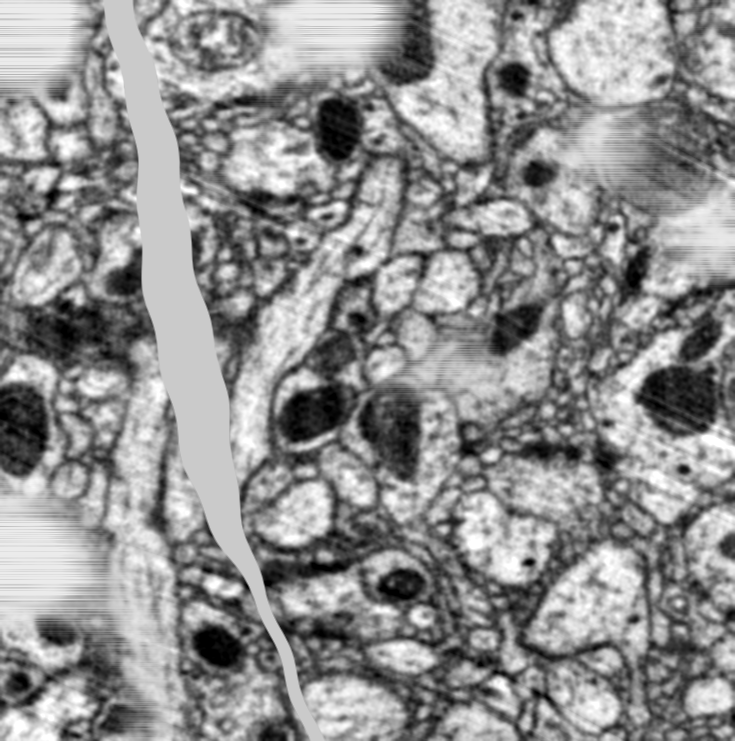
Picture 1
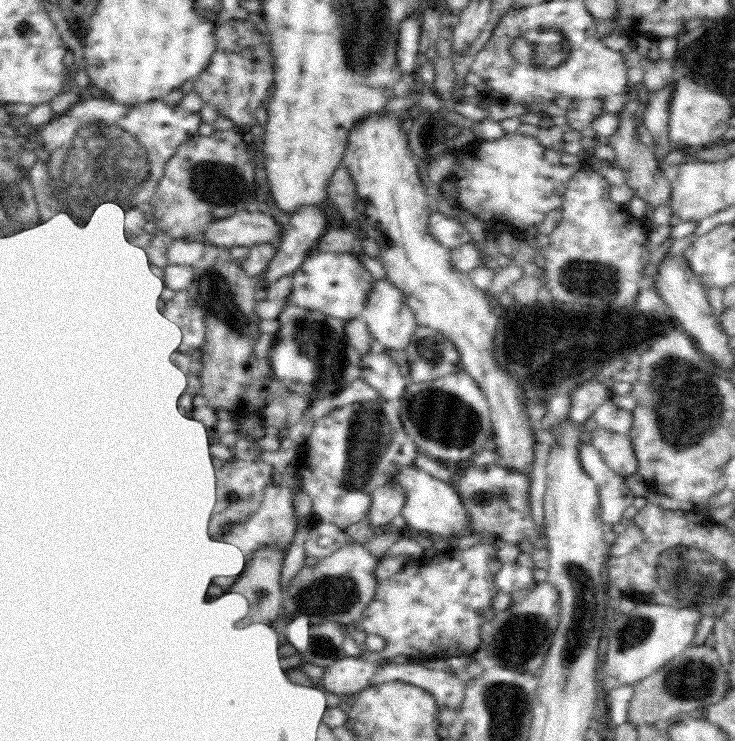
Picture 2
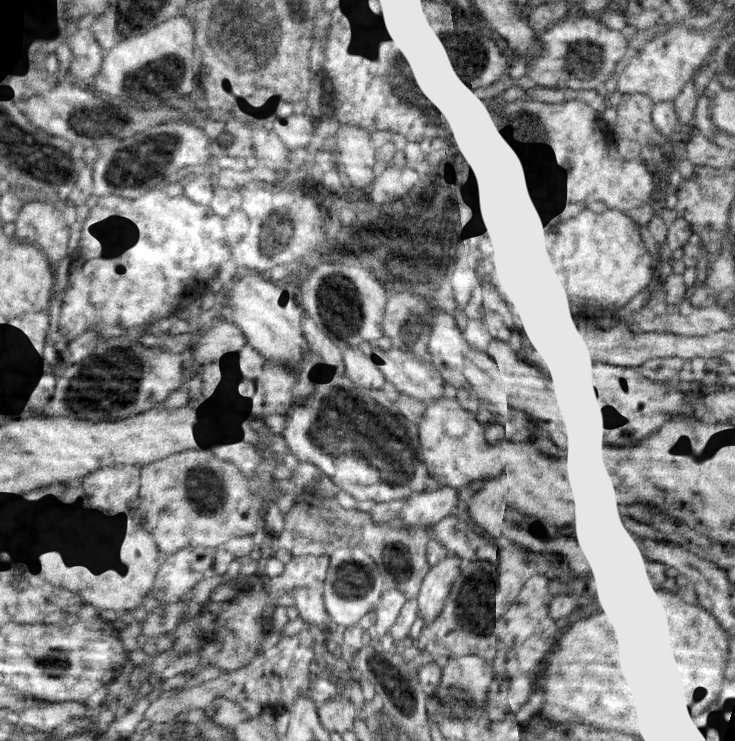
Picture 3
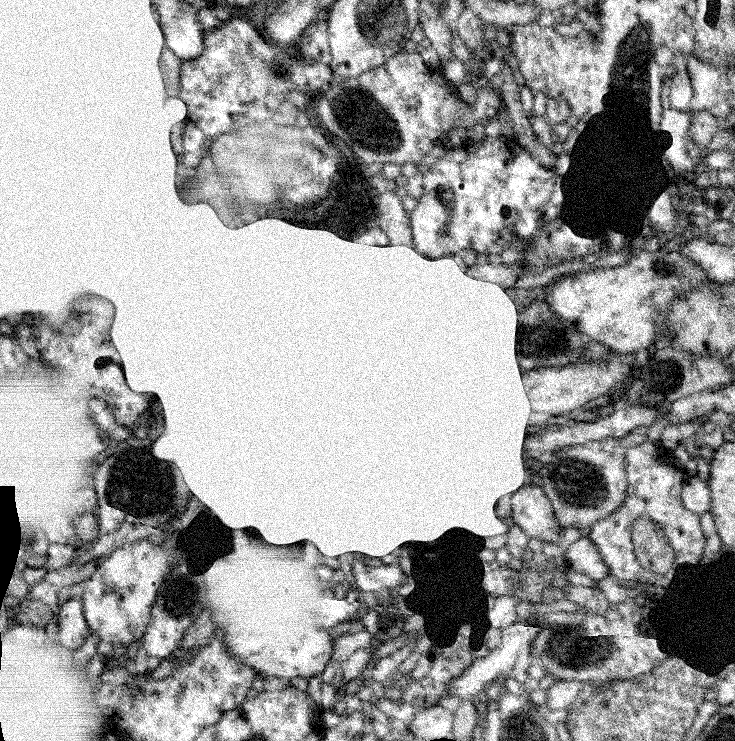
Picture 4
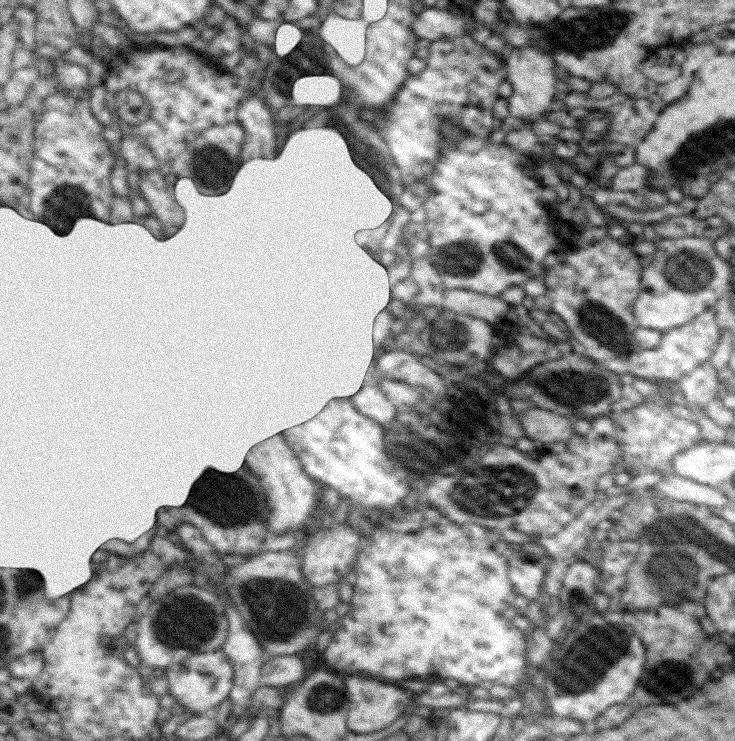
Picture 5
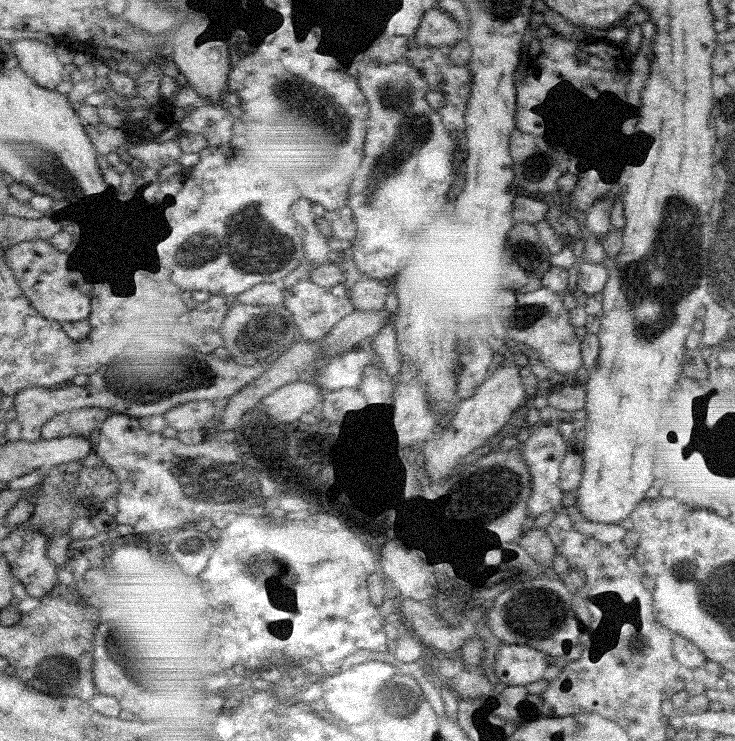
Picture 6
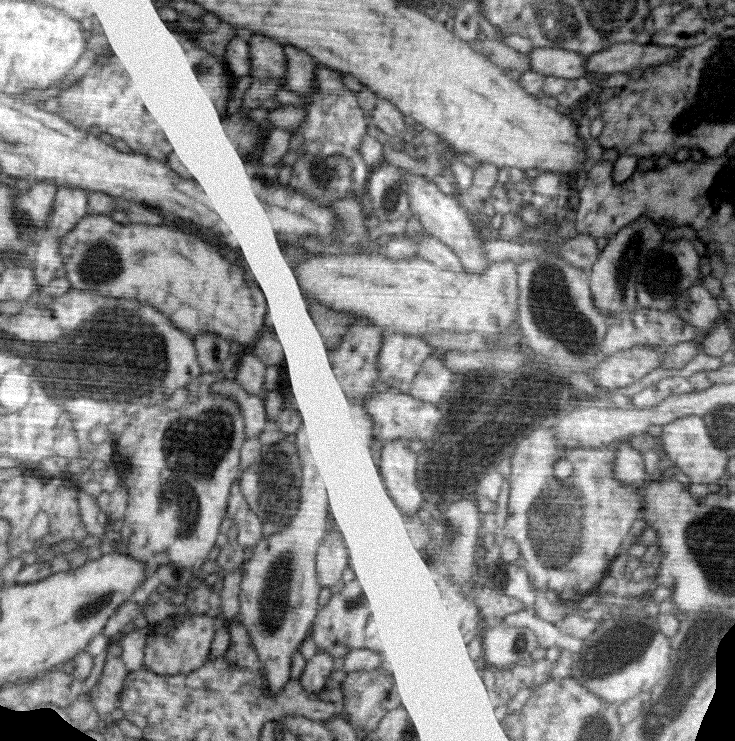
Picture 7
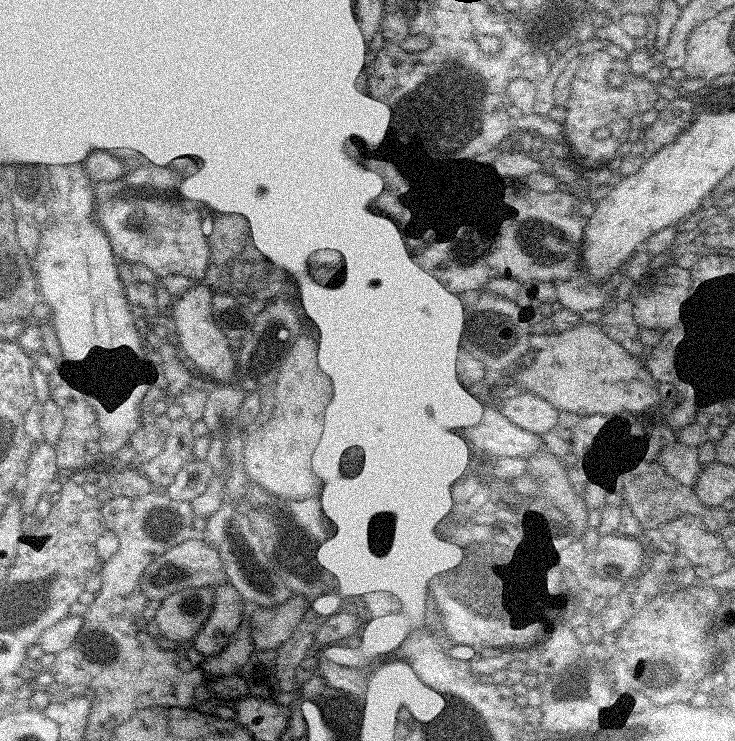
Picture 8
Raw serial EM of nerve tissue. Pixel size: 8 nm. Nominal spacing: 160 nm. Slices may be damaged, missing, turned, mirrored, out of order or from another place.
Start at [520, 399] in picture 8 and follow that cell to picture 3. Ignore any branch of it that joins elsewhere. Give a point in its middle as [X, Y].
[357, 153]

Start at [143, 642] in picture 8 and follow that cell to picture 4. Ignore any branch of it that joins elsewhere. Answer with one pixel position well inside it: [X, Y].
[155, 718]

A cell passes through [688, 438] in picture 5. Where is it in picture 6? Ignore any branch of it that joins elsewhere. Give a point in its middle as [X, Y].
[80, 423]

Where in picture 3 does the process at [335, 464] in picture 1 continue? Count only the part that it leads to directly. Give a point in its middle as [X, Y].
[221, 341]

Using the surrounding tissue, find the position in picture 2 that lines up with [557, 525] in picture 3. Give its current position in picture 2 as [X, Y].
[270, 122]

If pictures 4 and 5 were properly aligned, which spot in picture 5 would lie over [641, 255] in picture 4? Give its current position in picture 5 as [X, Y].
[422, 58]

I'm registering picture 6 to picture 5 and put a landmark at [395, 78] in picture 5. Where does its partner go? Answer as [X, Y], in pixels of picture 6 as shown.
[352, 85]

